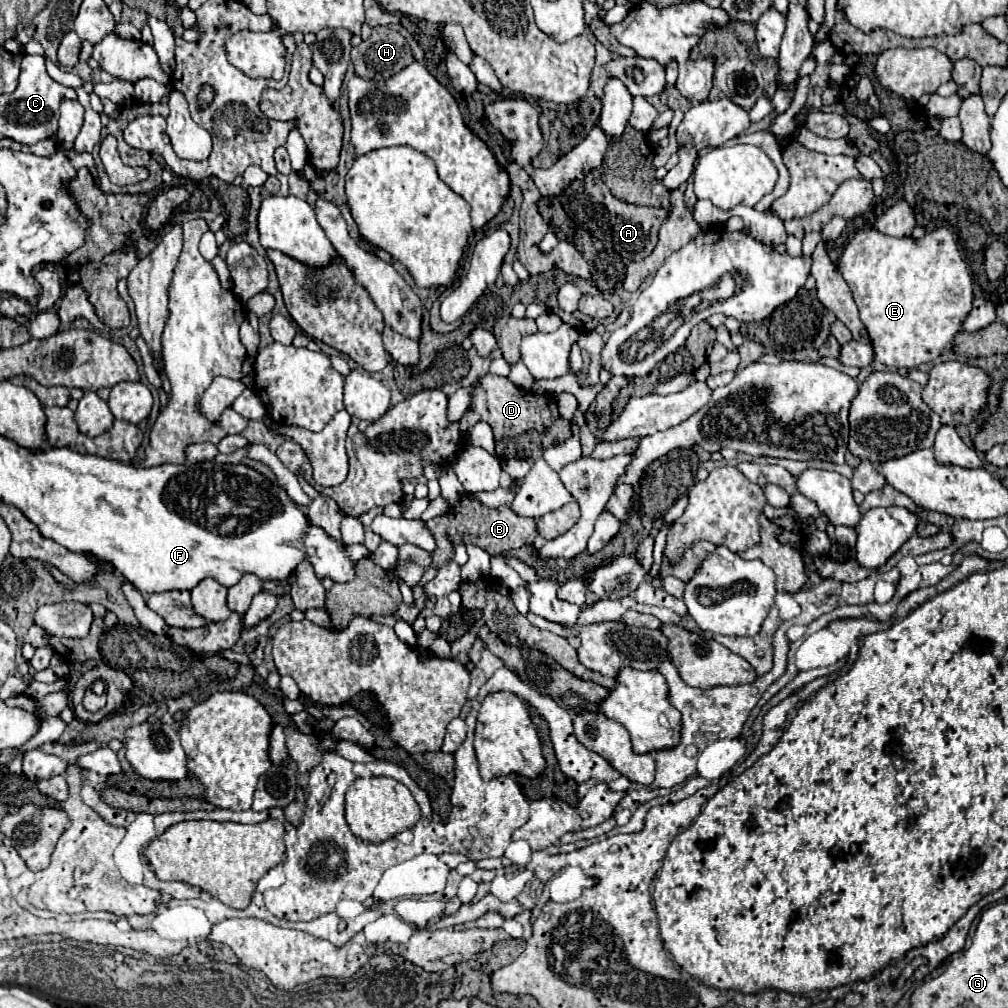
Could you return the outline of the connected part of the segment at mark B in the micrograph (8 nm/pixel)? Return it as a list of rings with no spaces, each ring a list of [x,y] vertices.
[[[468,495],[462,497],[462,501],[458,505],[450,507],[448,513],[430,519],[428,527],[436,537],[437,548],[432,553],[430,569],[422,577],[424,583],[432,581],[438,575],[438,569],[453,559],[454,543],[472,543],[472,545],[482,547],[484,551],[488,551],[492,555],[500,555],[500,553],[506,553],[510,549],[520,549],[522,545],[532,545],[534,539],[538,537],[534,519],[520,517],[506,505],[498,507],[498,509],[488,509],[480,501],[470,499]]]

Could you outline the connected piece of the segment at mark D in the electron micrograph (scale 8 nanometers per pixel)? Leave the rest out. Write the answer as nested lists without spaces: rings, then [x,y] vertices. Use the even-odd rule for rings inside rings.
[[[488,373],[476,383],[472,403],[460,419],[460,427],[462,431],[467,432],[476,422],[486,421],[494,429],[496,439],[500,441],[504,437],[518,437],[522,433],[528,433],[530,429],[548,431],[548,427],[558,417],[560,415],[558,415],[556,399],[552,395],[538,395],[538,393],[532,393],[526,389],[518,389],[508,377]],[[538,403],[540,403],[540,407],[538,407]]]

